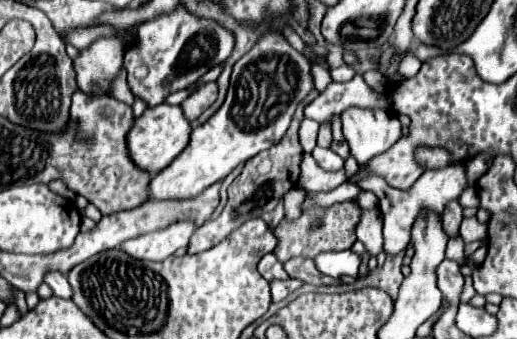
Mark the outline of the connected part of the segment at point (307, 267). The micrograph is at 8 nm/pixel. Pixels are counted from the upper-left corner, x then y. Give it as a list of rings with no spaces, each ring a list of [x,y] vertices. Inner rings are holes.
[[[295,259],[287,261],[285,263],[285,271],[289,273],[289,277],[295,277],[295,279],[311,283],[311,285],[333,285],[333,283],[339,283],[337,279],[333,279],[329,275],[321,275],[321,271],[317,271],[313,259],[299,259],[299,267],[297,269],[295,269]]]

